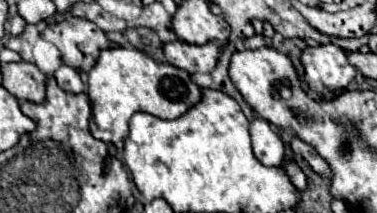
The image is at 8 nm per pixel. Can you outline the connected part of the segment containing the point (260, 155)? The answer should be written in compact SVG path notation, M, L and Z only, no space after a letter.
M255 119L251 123L251 141L253 153L263 165L281 167L285 163L285 143L265 119Z

